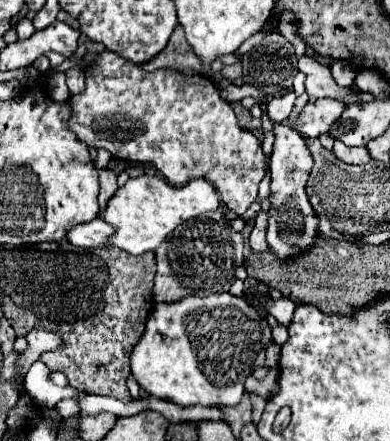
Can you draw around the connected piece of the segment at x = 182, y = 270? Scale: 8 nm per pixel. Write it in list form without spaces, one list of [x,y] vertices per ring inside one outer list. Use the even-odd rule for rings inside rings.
[[[219,210],[201,214],[193,226],[185,224],[181,234],[167,236],[155,250],[157,276],[153,298],[157,302],[171,302],[183,296],[209,296],[227,292],[233,284],[235,270],[243,264],[243,236],[231,228]]]

